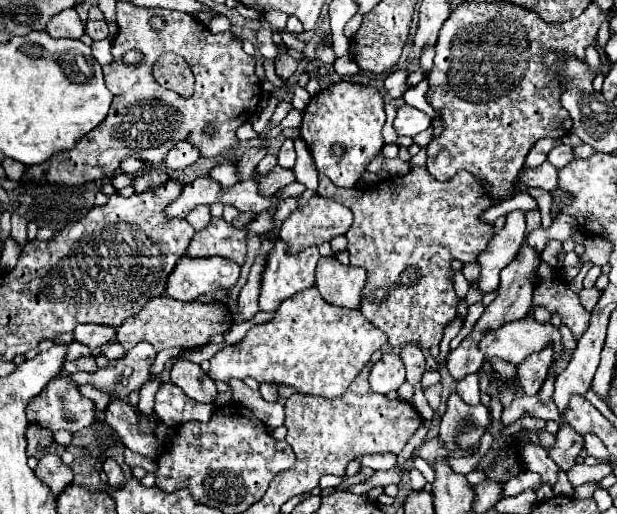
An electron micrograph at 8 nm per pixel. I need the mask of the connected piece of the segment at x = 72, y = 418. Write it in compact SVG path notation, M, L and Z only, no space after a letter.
M56 375L42 389L42 393L30 399L30 403L26 405L26 417L28 417L28 425L40 425L50 431L66 429L74 435L92 423L92 419L96 417L96 411L94 411L94 403L90 403L90 399L80 395L78 385L68 375Z

